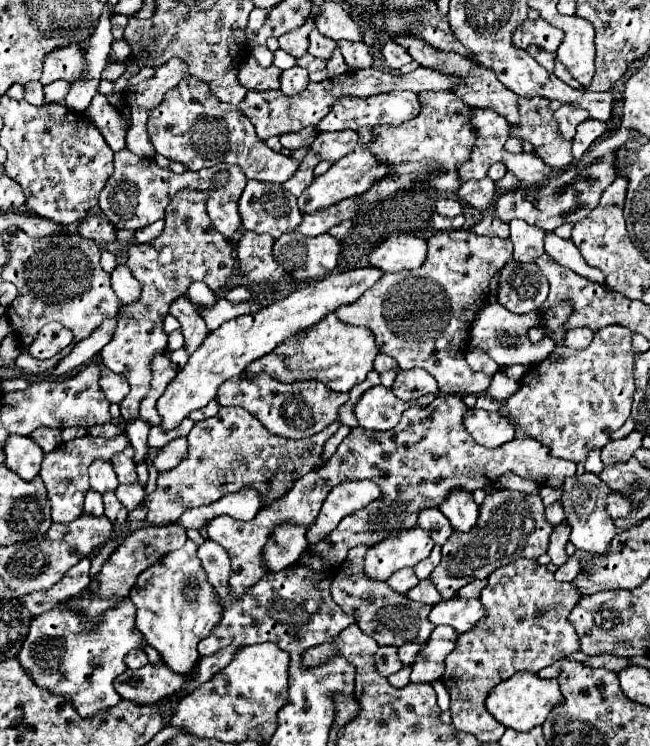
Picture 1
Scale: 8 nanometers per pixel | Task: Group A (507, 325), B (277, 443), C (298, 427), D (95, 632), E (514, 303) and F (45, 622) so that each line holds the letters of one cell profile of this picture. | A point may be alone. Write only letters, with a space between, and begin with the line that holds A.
A
B
C
D F
E

